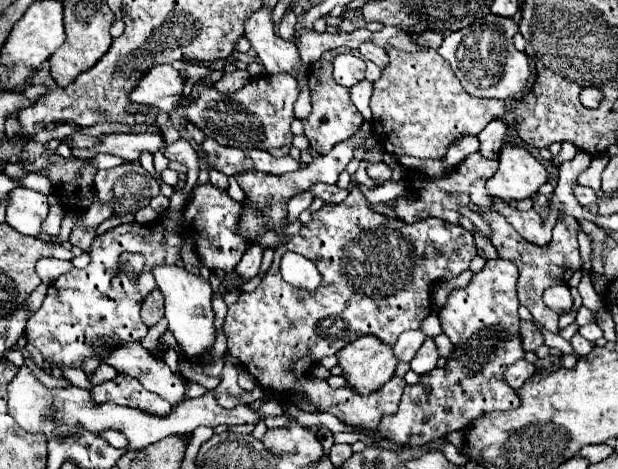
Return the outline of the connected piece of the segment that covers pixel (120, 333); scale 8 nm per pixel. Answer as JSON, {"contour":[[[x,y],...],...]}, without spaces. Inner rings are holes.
{"contour":[[[163,219],[159,223],[151,225],[137,225],[137,223],[127,223],[119,225],[115,229],[109,229],[103,235],[97,235],[91,243],[89,257],[91,263],[85,269],[71,269],[69,273],[61,275],[53,285],[49,285],[47,297],[41,305],[41,309],[29,317],[25,333],[31,345],[35,345],[45,359],[51,361],[51,367],[59,367],[59,363],[69,365],[69,367],[81,367],[85,359],[95,357],[103,359],[105,353],[109,353],[113,347],[119,343],[129,343],[129,341],[139,341],[147,335],[147,327],[139,317],[141,311],[141,301],[157,287],[151,267],[153,265],[175,265],[181,261],[179,249],[183,243],[183,235],[175,231],[177,223],[171,219]],[[131,251],[131,253],[141,253],[145,257],[145,269],[137,279],[129,279],[121,273],[119,269],[119,255]]]}

